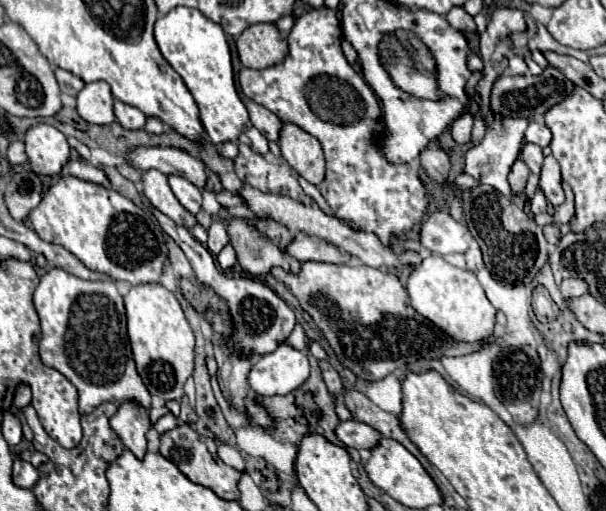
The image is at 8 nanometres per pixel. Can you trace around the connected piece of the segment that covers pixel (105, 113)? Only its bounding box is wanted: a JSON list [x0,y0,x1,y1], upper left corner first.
[76,81,116,125]

